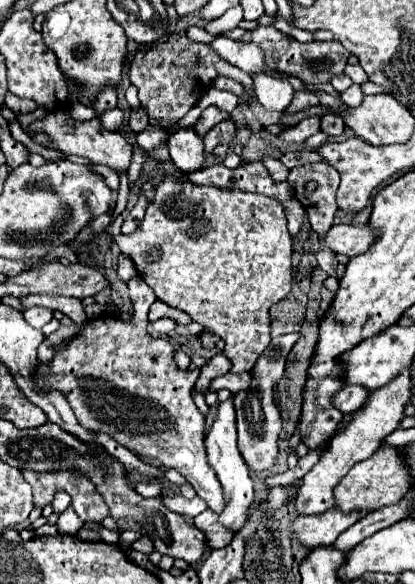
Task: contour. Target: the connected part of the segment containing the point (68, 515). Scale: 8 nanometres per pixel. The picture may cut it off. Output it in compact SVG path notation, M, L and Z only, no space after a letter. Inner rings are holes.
M68 507L64 513L60 513L60 519L58 519L56 527L58 527L60 533L72 533L72 535L76 535L78 529L82 527L82 521L80 521L78 515L74 513L74 509Z

